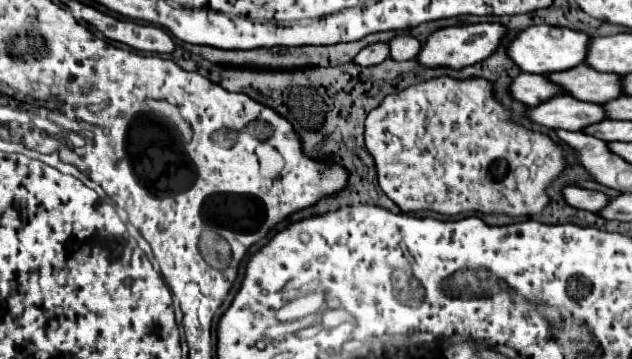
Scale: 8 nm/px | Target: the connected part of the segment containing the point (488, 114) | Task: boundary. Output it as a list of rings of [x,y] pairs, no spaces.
[[[442,75],[412,85],[410,89],[402,89],[400,93],[392,93],[368,113],[364,137],[368,151],[376,161],[382,191],[404,213],[434,211],[446,217],[454,217],[462,211],[506,213],[512,217],[534,215],[548,205],[546,187],[568,167],[561,143],[552,141],[546,133],[514,123],[512,109],[496,99],[494,83],[484,77],[454,79]]]

